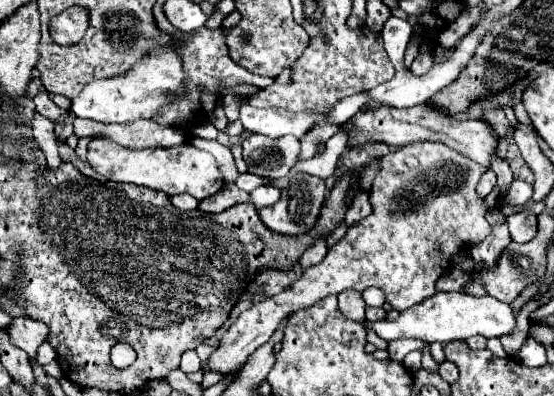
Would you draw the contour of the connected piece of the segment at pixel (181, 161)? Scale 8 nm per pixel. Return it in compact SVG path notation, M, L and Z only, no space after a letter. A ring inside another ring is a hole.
M93 138L89 142L87 160L95 172L113 180L113 182L131 182L139 186L147 186L153 190L161 190L169 196L187 192L197 200L205 200L217 194L225 180L217 168L215 158L209 152L203 152L191 144L179 144L173 148L145 148L145 150L129 150L119 146L113 140Z

